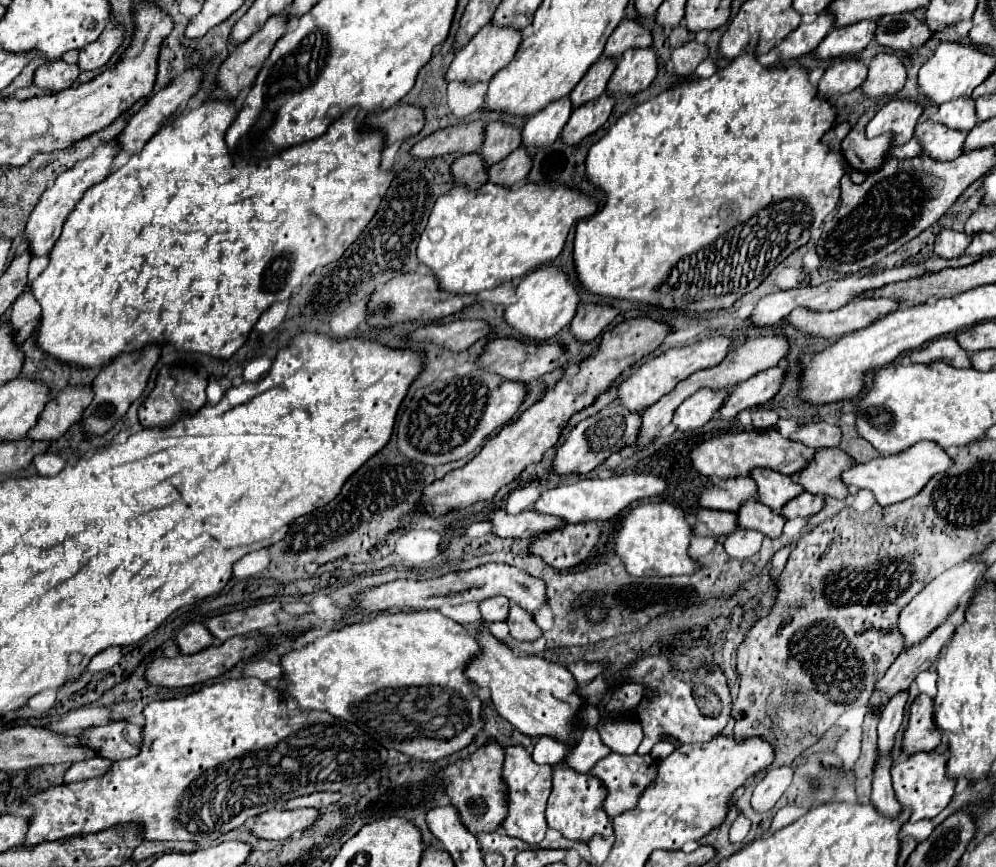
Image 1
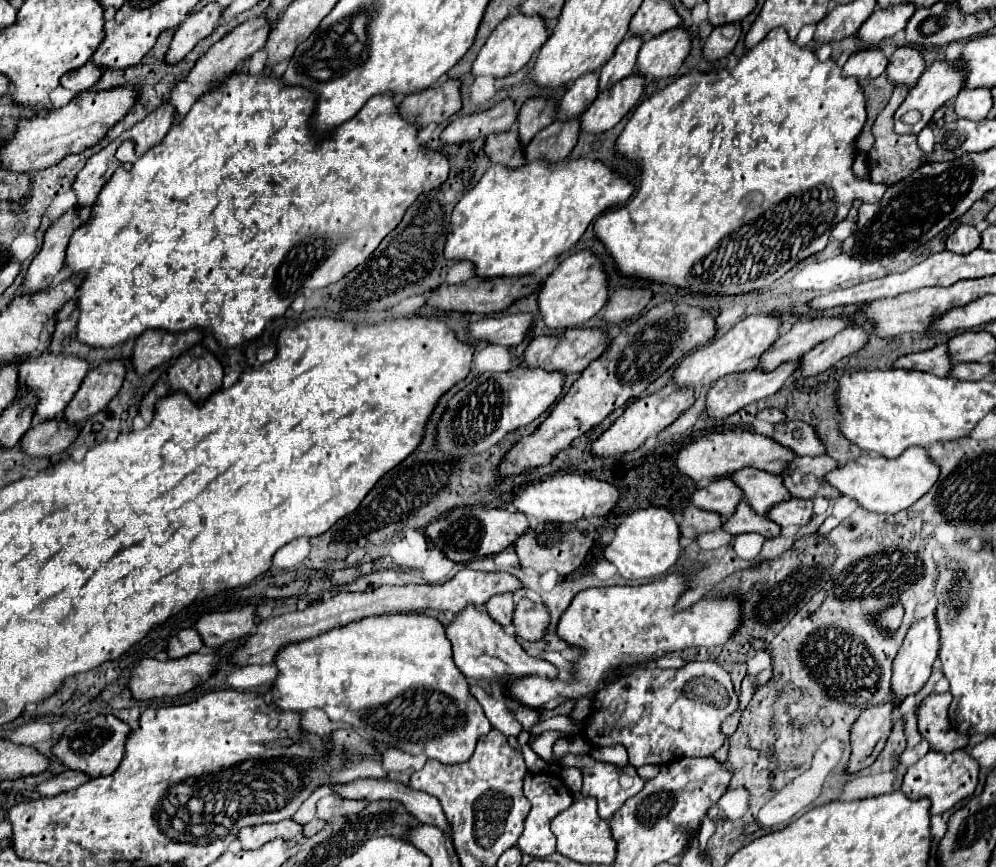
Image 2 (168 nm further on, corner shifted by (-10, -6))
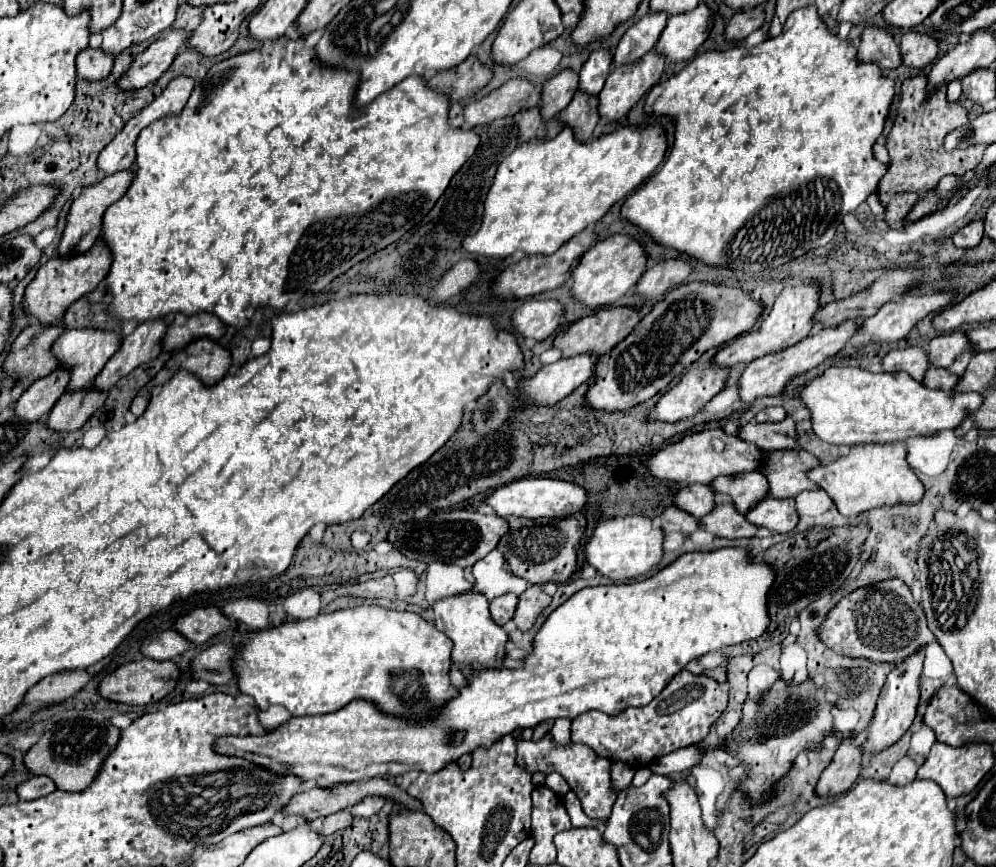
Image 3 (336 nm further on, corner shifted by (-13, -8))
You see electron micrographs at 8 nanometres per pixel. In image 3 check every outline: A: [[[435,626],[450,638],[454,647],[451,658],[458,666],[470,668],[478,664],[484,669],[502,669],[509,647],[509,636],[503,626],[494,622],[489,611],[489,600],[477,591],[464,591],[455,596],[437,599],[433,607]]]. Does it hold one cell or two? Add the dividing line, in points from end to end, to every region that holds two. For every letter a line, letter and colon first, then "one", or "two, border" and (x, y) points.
A: one

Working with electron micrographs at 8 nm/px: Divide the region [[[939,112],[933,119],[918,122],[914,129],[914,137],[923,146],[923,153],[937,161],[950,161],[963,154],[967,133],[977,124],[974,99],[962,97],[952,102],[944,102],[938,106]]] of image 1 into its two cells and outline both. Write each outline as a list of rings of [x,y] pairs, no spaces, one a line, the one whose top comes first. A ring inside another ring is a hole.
[[[962,97],[938,106],[934,119],[944,126],[968,133],[977,124],[974,99]]]
[[[936,119],[918,122],[914,137],[923,146],[923,153],[937,161],[950,161],[963,154],[967,133],[952,130]]]

